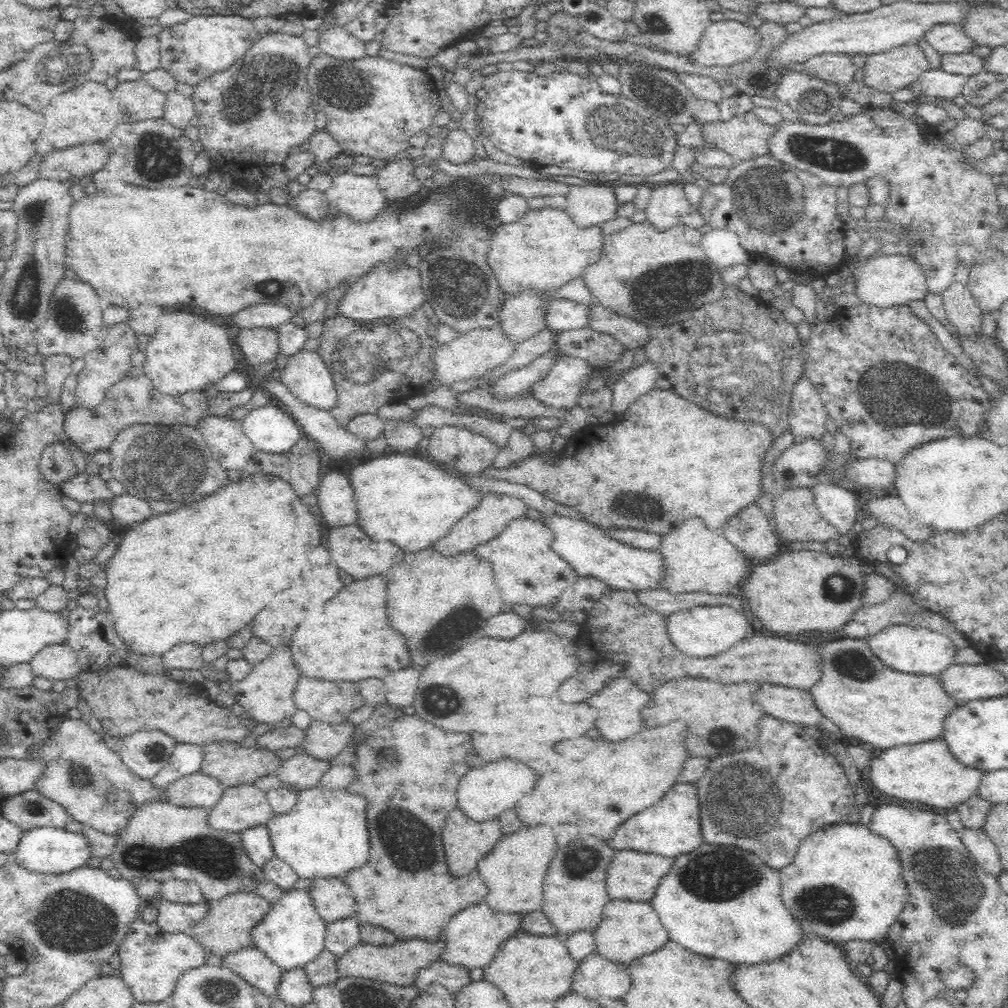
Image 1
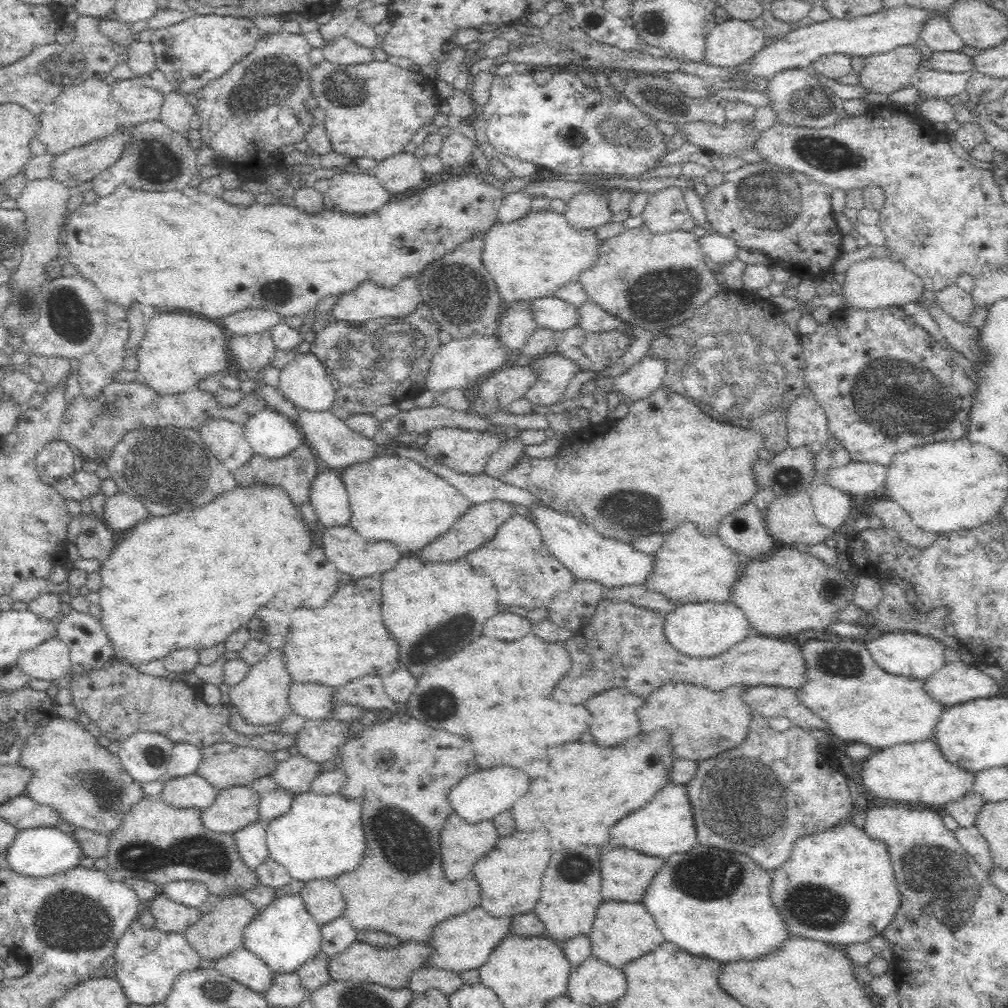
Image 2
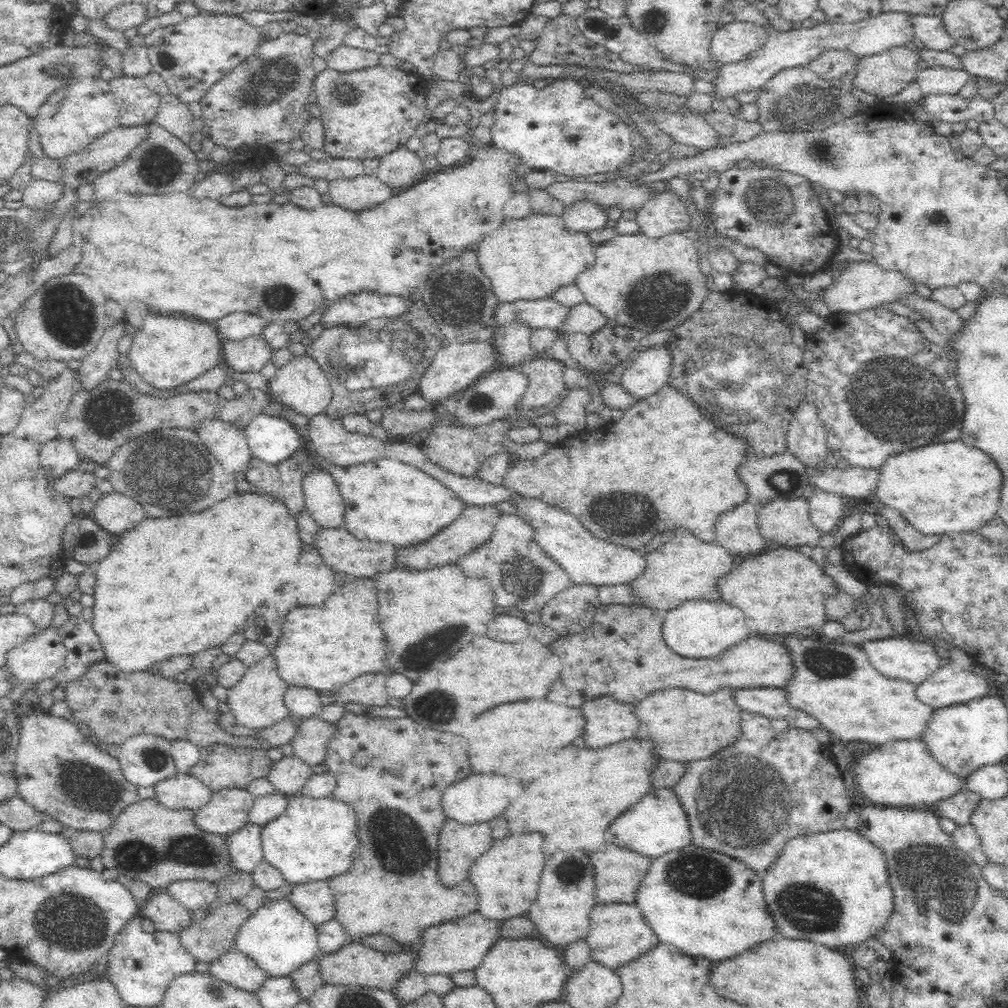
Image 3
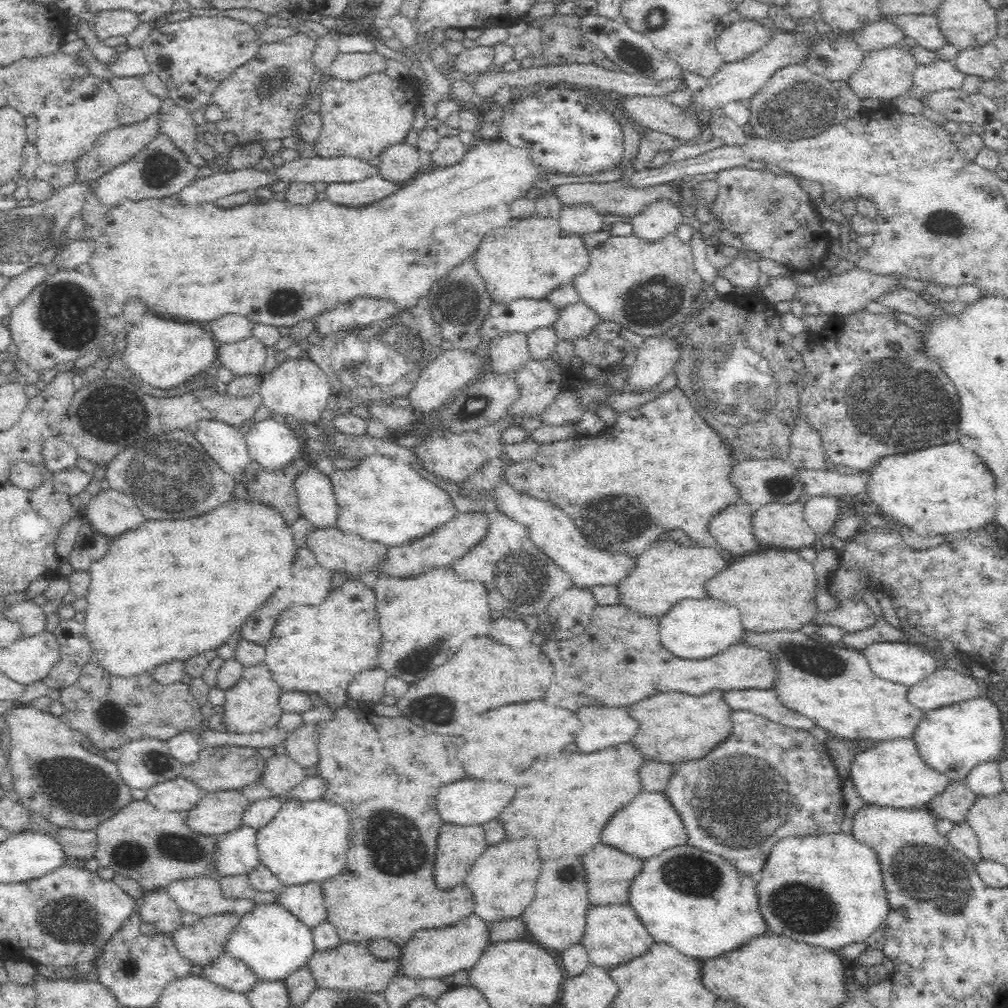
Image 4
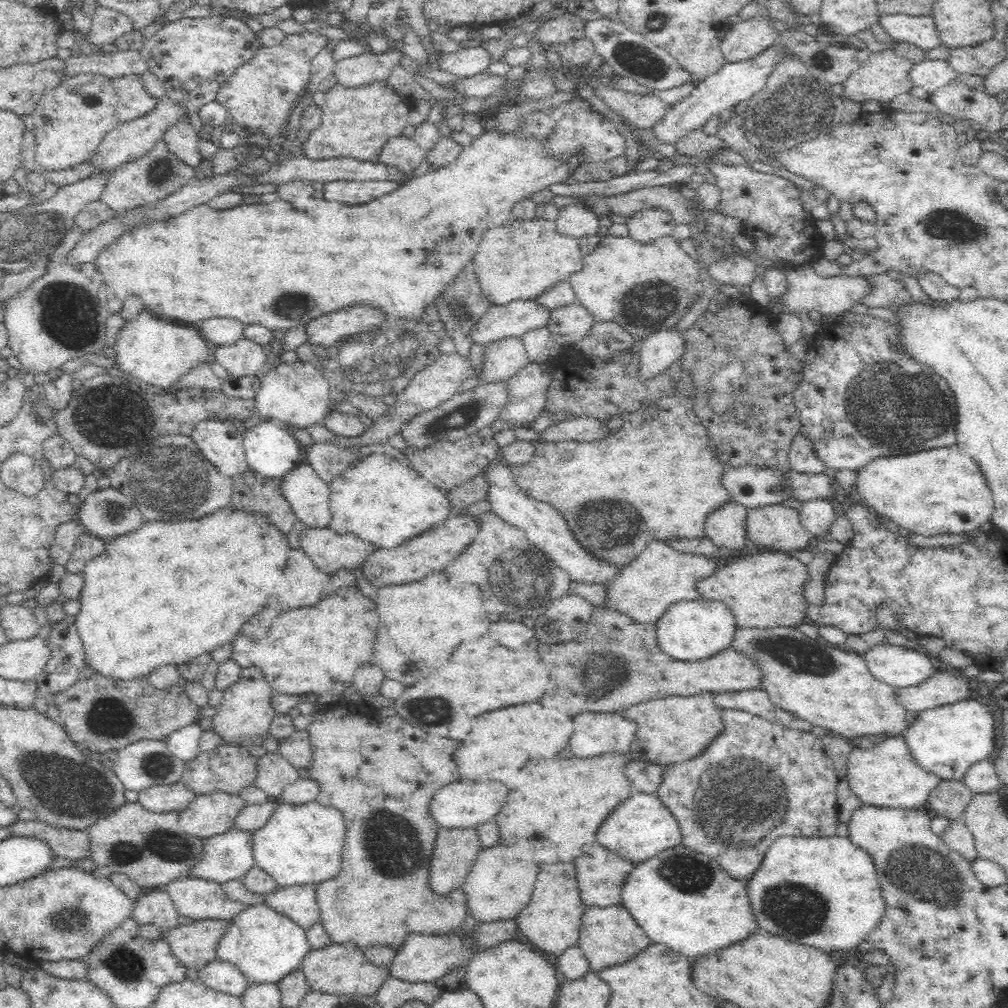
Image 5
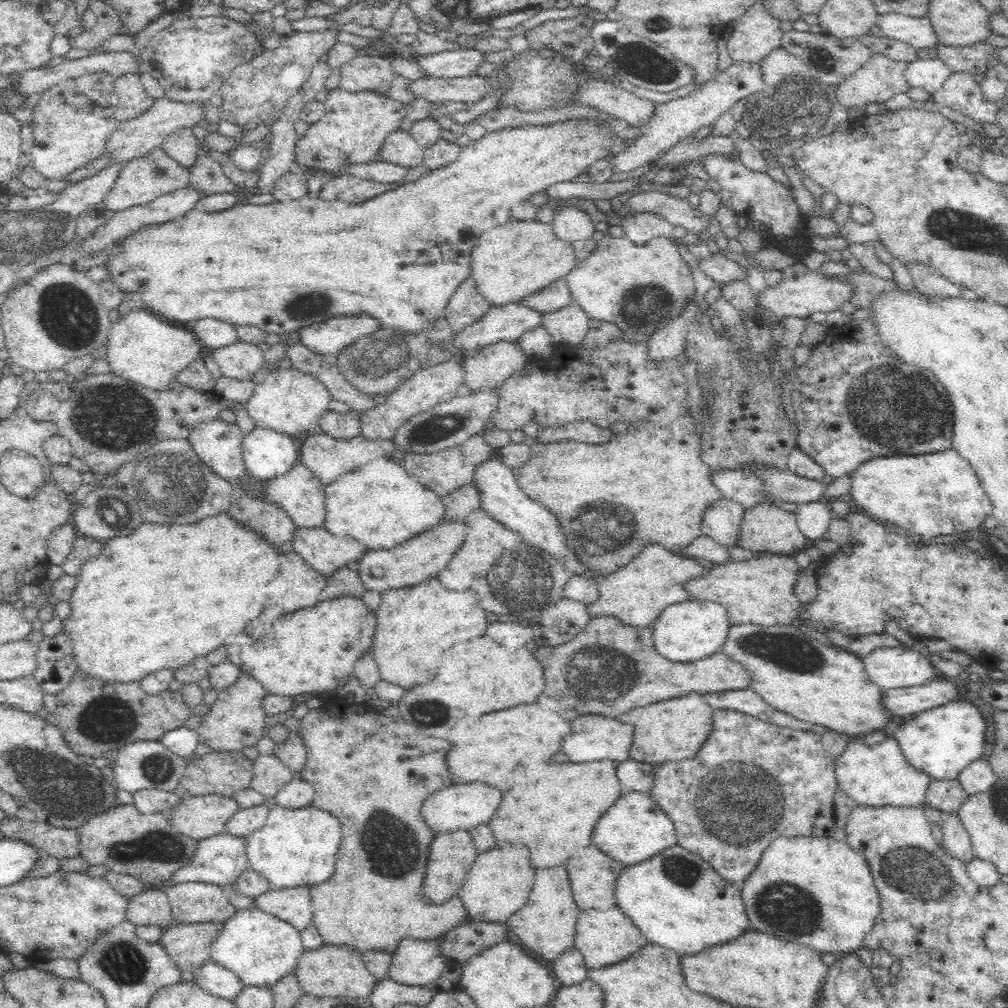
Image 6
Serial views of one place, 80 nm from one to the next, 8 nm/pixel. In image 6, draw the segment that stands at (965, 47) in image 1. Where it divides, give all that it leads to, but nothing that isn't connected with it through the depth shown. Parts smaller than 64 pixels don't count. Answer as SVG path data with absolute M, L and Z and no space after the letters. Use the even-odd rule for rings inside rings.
M889 12L879 15L876 26L885 37L910 44L918 50L933 49L939 44L928 15L913 17Z

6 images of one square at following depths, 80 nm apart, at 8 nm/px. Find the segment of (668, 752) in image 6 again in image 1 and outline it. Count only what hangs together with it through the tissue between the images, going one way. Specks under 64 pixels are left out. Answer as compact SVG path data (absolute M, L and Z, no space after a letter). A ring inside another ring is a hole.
M684 677L670 679L653 690L654 704L644 708L640 715L643 716L645 727L657 727L672 720L684 720L690 725L686 744L690 756L718 757L724 754L732 754L754 748L760 740L759 722L769 714L756 700L756 692L760 691L759 681L731 681L724 683L722 679L710 679L704 677Z

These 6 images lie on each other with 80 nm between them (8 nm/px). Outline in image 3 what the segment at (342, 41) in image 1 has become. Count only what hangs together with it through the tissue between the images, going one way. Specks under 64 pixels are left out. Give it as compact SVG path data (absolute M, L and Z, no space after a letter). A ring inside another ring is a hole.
M343 43L324 59L329 68L339 72L352 72L352 70L378 65L379 57L380 50L362 50Z

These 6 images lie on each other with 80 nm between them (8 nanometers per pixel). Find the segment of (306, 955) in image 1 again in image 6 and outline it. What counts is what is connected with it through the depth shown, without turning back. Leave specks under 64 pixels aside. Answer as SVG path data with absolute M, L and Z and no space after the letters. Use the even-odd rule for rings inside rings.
M258 905L240 909L224 922L220 936L210 944L210 958L236 971L244 986L272 986L283 976L296 971L296 964L306 947L302 943L300 930Z

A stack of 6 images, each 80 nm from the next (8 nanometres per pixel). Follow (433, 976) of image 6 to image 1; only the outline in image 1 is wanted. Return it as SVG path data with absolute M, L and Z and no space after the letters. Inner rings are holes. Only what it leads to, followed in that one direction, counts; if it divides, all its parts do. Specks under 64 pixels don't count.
M485 902L468 906L448 922L441 938L446 943L442 959L471 968L484 968L494 960L501 944L520 931L526 913L498 912Z

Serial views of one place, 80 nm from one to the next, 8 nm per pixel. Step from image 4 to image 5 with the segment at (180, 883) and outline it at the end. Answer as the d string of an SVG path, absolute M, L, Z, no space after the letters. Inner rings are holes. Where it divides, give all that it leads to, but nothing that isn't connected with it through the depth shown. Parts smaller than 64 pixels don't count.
M204 878L172 880L162 890L170 895L180 916L194 921L207 918L234 919L249 907L228 898L220 883Z

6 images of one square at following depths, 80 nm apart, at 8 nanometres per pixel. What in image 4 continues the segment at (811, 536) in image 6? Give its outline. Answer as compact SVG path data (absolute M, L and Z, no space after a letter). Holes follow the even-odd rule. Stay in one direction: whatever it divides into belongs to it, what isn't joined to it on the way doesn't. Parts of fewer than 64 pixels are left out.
M816 495L804 499L805 520L820 536L829 537L840 519L840 504L844 500L830 495Z

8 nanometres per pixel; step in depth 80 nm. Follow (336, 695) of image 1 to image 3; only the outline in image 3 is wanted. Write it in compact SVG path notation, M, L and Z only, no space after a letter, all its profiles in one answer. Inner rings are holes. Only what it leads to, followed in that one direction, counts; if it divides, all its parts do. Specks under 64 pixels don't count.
M290 685L284 694L284 703L294 716L301 716L302 719L316 718L324 710L325 704L320 697L322 693L318 689Z

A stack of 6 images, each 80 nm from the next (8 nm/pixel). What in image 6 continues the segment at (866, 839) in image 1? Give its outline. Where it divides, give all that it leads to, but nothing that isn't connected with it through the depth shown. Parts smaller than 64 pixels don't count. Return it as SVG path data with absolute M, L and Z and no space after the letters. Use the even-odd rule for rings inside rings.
M784 835L775 838L772 846L766 848L763 854L760 866L756 866L754 872L742 884L741 893L744 905L748 908L746 912L756 931L774 934L788 942L792 940L798 944L808 945L820 952L848 953L861 947L867 932L871 930L880 914L880 893L874 884L870 863L862 853L854 851L846 840L841 841L834 837ZM816 898L820 898L822 912L819 912L819 907L815 903ZM822 914L824 928L828 930L822 930L822 926L818 926Z

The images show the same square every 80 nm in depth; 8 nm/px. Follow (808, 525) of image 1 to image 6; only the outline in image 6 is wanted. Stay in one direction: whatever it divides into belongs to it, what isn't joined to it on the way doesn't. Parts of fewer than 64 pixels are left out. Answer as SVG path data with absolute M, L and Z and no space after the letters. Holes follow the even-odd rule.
M773 503L760 504L746 510L738 547L762 554L793 555L804 551L809 545L809 539L797 526L797 514L795 512L786 512L778 504Z

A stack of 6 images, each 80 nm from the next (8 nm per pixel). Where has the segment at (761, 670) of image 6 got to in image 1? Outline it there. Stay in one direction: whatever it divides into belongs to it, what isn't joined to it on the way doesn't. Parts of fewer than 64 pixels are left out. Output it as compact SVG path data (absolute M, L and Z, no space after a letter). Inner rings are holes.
M836 636L835 640L822 643L822 645L824 674L822 674L822 680L808 691L812 693L812 697L814 697L822 714L840 727L845 742L851 742L852 738L857 738L861 742L870 743L873 747L890 749L936 740L944 736L944 720L962 702L948 693L942 677L925 674L915 675L888 667L874 655L868 643L863 639Z

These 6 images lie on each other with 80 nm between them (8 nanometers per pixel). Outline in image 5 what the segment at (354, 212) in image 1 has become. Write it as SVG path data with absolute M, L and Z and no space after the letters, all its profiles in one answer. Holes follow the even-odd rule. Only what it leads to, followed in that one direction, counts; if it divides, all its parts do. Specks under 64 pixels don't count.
M394 180L335 181L325 185L323 194L324 198L331 201L360 205L397 190L400 183Z

